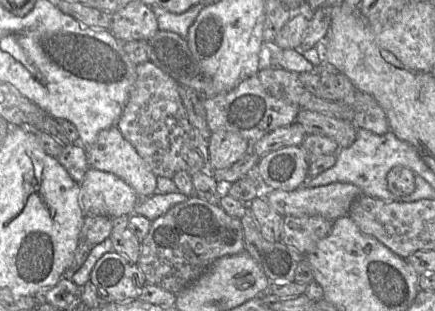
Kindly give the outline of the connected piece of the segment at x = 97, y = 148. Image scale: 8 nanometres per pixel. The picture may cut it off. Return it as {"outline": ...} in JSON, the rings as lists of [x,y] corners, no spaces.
{"outline":[[[112,126],[102,130],[90,150],[87,152],[88,169],[110,172],[123,179],[141,198],[149,198],[157,193],[157,175],[145,160],[138,154],[134,146],[124,138],[121,131]]]}

